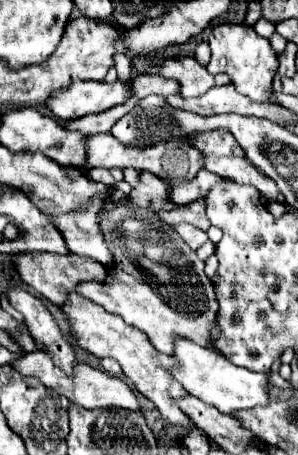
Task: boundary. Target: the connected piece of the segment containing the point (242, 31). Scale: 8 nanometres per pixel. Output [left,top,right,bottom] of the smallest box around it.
[207,24,279,102]

